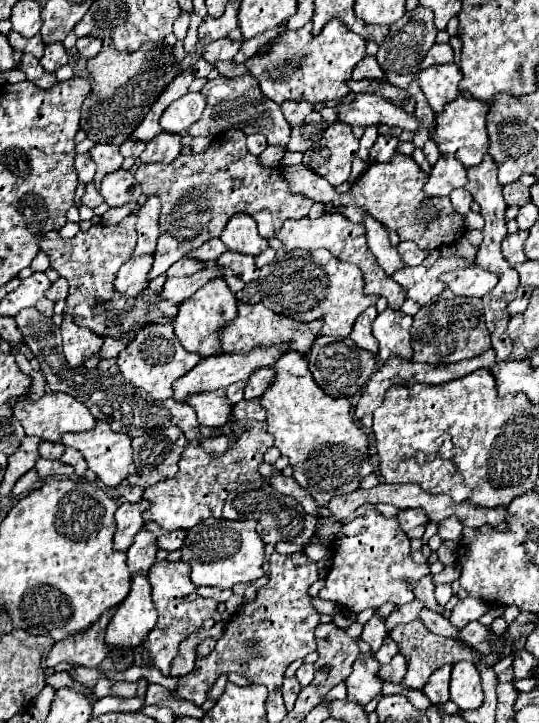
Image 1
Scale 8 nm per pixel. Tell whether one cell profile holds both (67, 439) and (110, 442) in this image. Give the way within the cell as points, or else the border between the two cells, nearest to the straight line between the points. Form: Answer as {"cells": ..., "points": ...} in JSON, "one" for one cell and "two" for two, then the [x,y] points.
{"cells":"one","points":[[89,441]]}

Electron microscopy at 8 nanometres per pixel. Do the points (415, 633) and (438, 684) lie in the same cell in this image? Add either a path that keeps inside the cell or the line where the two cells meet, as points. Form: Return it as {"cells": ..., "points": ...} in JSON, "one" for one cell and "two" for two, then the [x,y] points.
{"cells":"two","points":[[422,691],[422,688],[426,685],[428,678],[430,678],[430,676],[436,670],[438,670],[438,668],[441,668],[446,664],[453,665]]}

